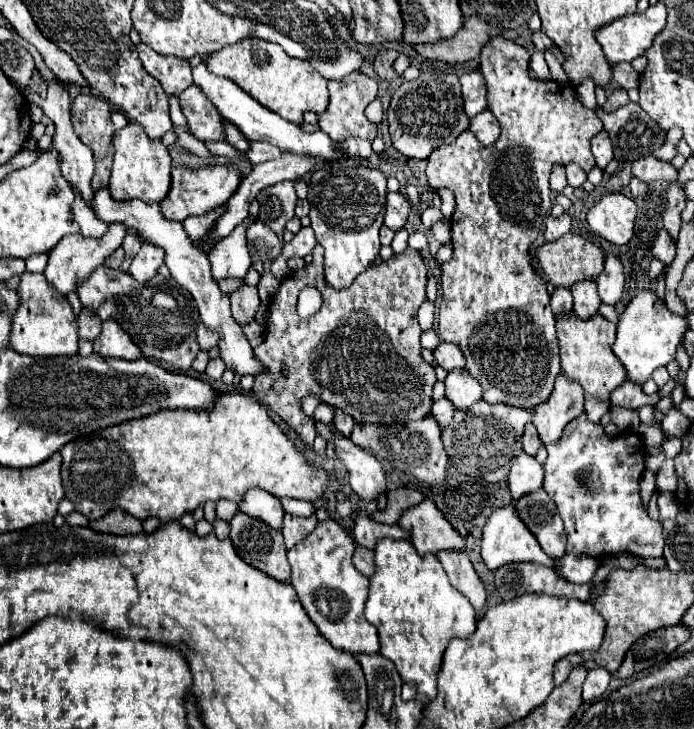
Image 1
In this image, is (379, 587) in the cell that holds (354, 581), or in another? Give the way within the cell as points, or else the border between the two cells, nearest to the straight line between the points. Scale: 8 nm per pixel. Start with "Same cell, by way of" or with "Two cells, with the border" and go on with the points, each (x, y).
Two cells, with the border (369, 577), (368, 597), (365, 601), (365, 617), (368, 619), (369, 623), (372, 623), (377, 628), (380, 643), (379, 653)

